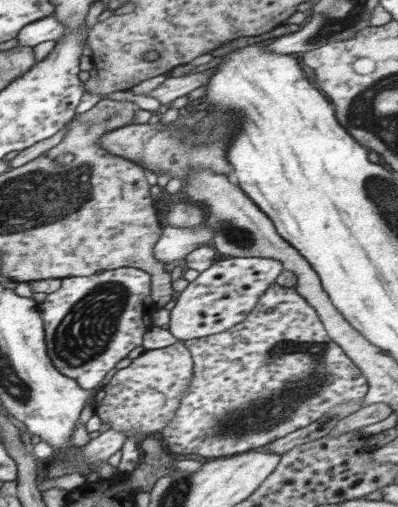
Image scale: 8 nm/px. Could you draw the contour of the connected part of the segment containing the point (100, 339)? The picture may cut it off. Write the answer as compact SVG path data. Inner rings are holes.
M133 267L105 271L93 277L64 278L59 289L46 294L45 300L38 303L41 319L45 323L47 353L55 368L73 378L83 389L97 387L121 359L128 357L130 351L142 344L144 335L151 328L151 316L156 309L151 289L151 275Z

